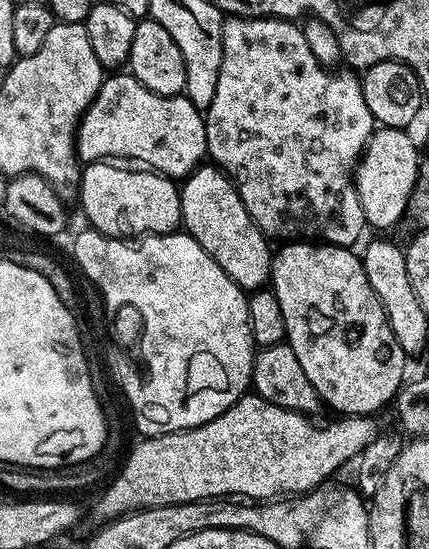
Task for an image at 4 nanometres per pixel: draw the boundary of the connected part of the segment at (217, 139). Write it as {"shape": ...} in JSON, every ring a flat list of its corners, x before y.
{"shape":[[270,16,225,19,218,90,214,90,214,102,204,116,208,156,232,179,250,218,269,238,277,236,280,242,315,238,352,248,366,232,354,173,372,137,374,121,366,98,362,98,359,79,352,77,351,71,340,71,329,70,314,58,299,23]]}

